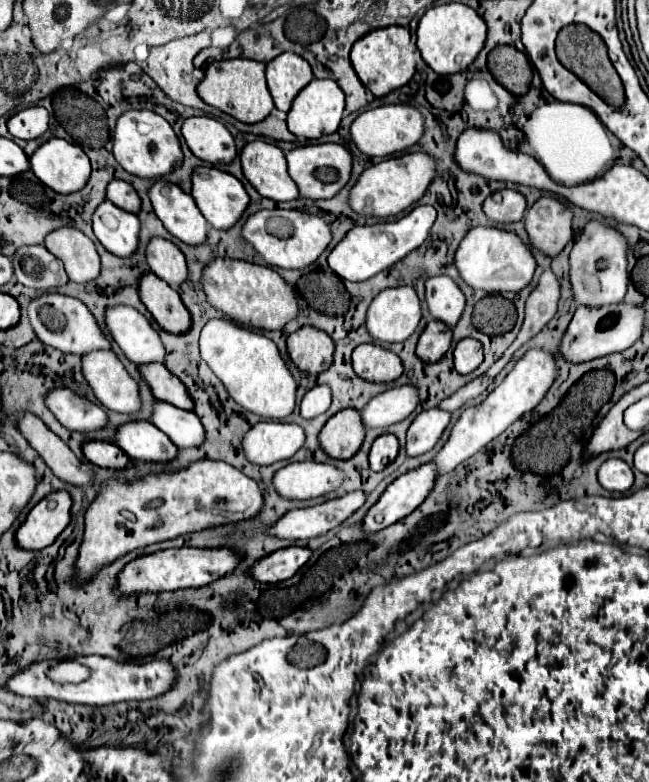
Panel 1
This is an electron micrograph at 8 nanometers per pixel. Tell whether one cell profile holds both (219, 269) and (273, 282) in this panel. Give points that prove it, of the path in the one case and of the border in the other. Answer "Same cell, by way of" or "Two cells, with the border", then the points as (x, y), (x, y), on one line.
Same cell, by way of (228, 279), (247, 289)

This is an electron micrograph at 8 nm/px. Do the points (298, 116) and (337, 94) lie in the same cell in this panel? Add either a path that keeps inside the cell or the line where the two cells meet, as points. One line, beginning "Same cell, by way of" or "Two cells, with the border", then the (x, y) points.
Same cell, by way of (317, 111)

